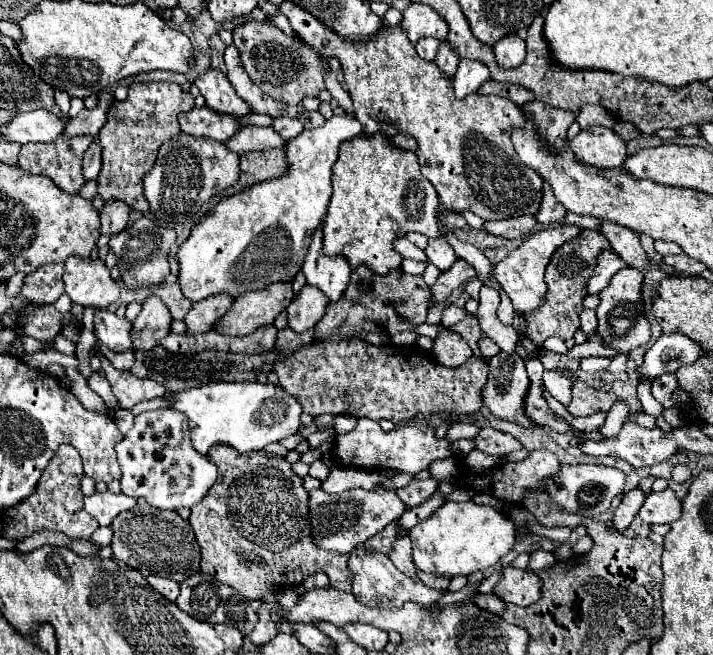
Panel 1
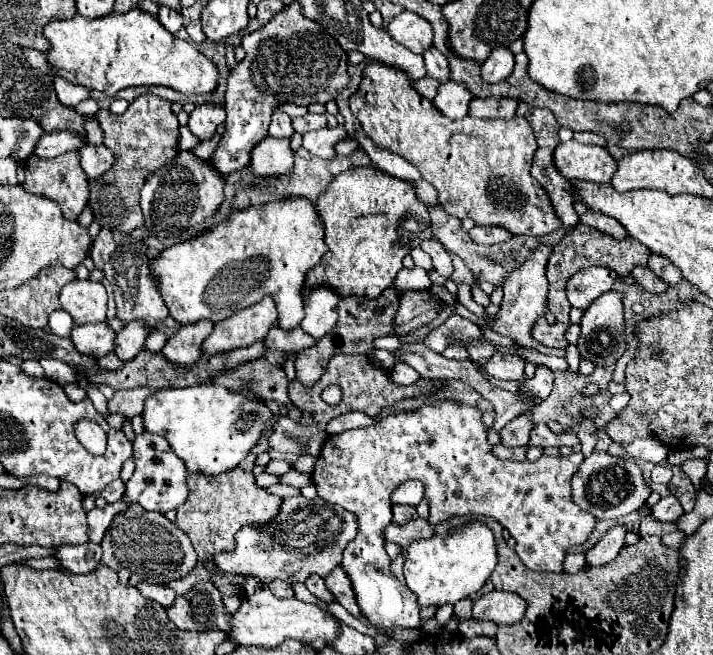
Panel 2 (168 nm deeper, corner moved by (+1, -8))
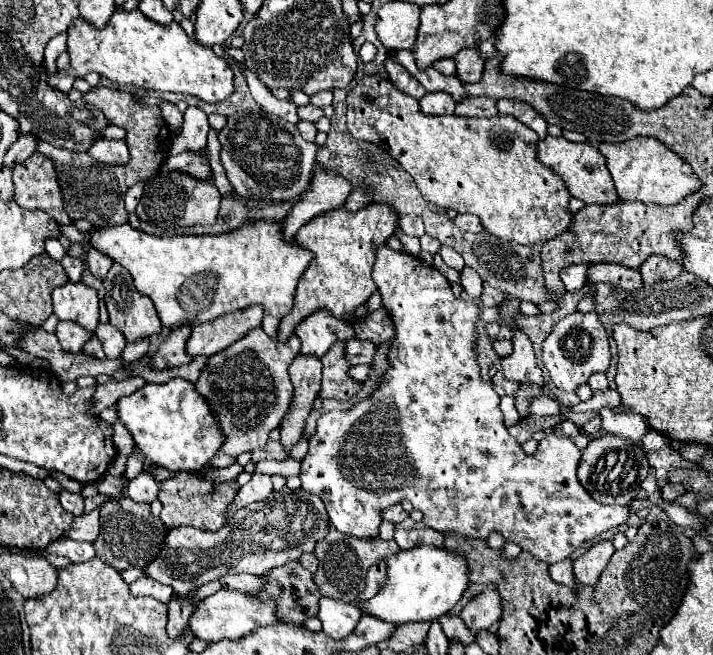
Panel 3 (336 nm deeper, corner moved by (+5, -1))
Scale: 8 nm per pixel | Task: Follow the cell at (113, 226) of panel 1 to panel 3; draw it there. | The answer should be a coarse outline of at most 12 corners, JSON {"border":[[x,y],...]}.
{"border":[[89,249],[87,263],[91,273],[105,279],[113,261]]}

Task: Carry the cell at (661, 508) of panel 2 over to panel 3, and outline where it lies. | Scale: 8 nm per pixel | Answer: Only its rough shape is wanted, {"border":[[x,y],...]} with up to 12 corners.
{"border":[[667,483],[661,489],[665,501],[675,501],[685,493],[679,483]]}

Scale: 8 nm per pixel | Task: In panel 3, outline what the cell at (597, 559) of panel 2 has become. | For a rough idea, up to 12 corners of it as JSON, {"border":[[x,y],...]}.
{"border":[[611,541],[595,543],[573,563],[575,581],[595,585],[609,563]]}

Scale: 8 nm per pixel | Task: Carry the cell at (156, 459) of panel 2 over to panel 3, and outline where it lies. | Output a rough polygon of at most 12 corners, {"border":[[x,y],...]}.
{"border":[[141,471],[127,485],[127,495],[137,503],[157,497],[159,481]]}

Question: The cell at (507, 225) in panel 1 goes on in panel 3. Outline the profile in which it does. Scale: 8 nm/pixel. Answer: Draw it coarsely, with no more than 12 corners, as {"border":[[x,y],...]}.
{"border":[[457,215],[453,221],[463,231],[481,233],[479,217]]}

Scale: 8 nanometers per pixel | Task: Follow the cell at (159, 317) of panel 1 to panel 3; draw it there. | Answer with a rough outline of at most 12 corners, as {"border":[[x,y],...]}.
{"border":[[105,323],[95,329],[103,353],[119,359],[125,337],[113,325]]}

